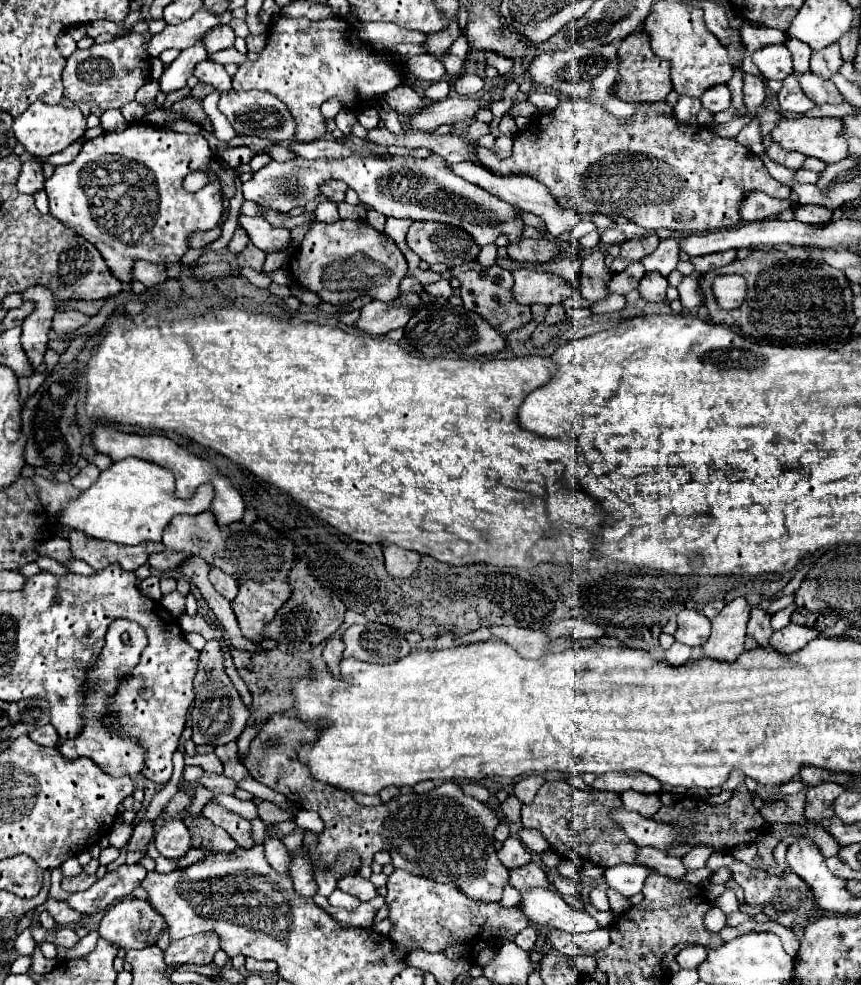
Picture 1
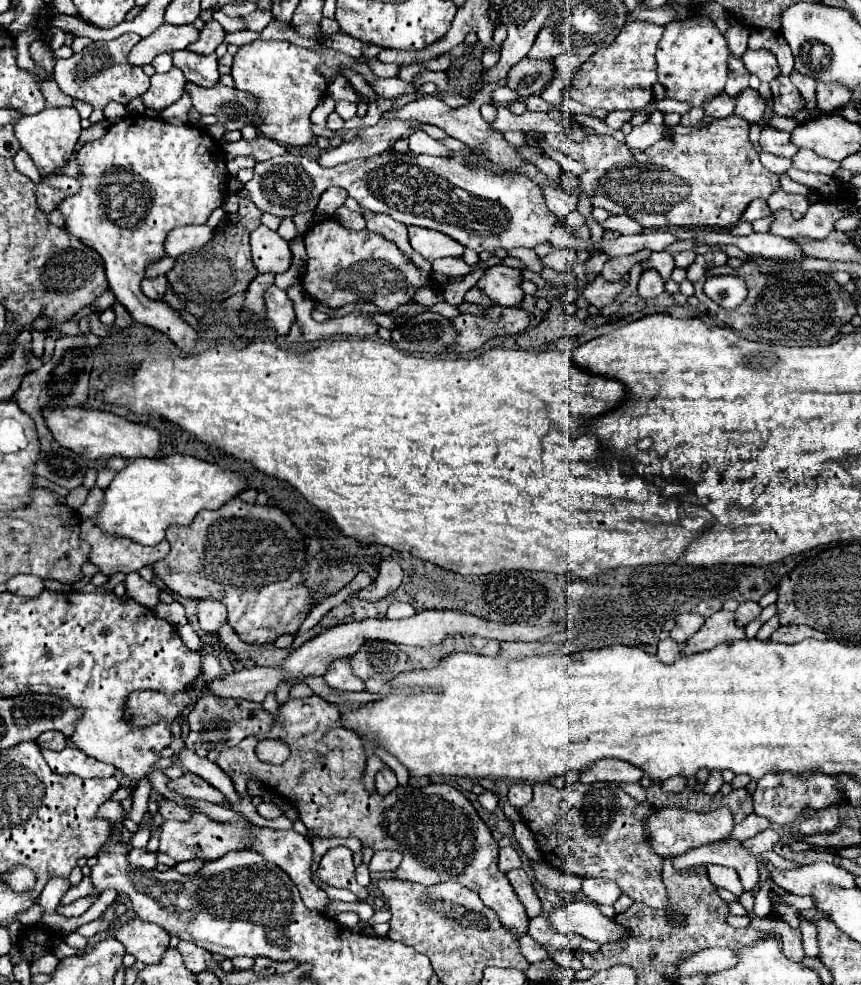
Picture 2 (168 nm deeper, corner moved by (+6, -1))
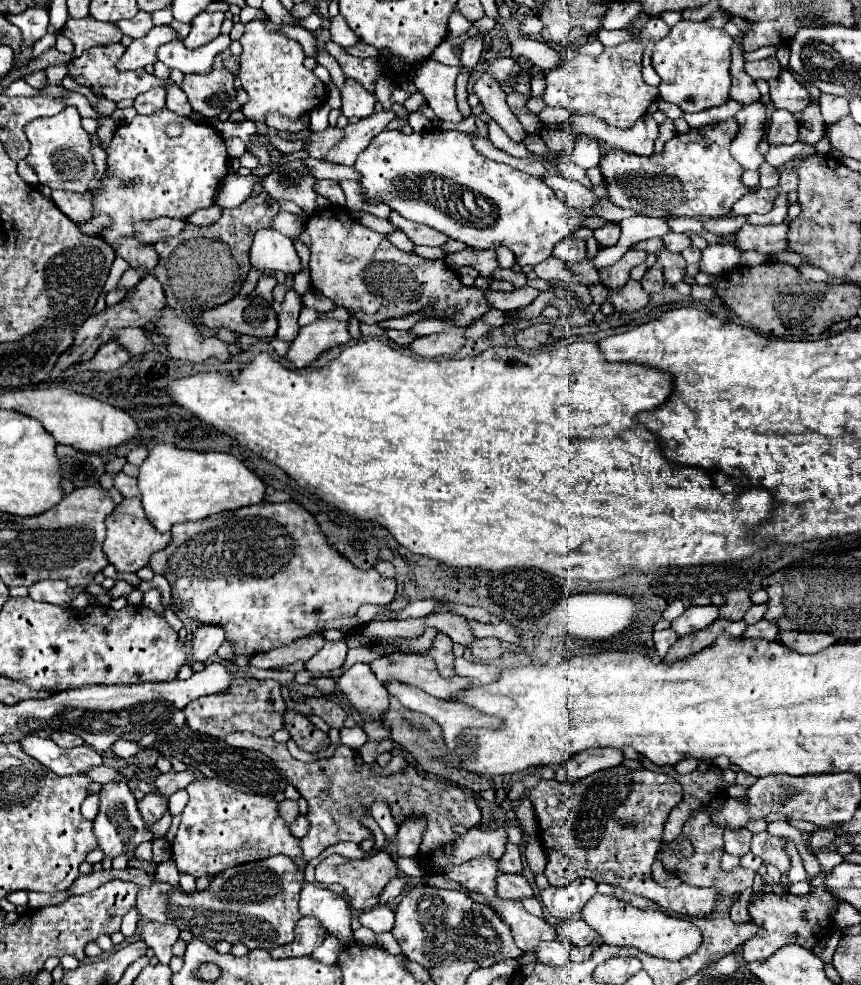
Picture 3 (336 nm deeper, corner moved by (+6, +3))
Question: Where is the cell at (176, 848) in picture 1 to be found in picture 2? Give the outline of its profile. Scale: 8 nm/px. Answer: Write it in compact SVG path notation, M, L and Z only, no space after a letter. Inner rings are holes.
M191 808L191 818L187 822L165 822L163 824L159 852L169 854L177 862L195 860L195 858L201 858L205 862L213 862L213 860L219 860L221 856L225 856L227 852L251 850L251 848L253 848L253 836L247 832L245 822L239 822L239 824L215 822L207 814Z

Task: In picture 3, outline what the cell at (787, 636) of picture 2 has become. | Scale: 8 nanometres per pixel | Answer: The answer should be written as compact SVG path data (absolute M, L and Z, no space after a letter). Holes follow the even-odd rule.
M779 632L777 640L793 650L797 650L799 654L815 654L825 650L827 646L835 644L835 638L829 634L817 634L817 632Z

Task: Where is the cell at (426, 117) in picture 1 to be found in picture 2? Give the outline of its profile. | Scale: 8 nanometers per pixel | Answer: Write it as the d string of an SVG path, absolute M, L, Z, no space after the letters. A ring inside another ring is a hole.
M379 120L375 126L363 126L357 138L343 142L339 148L325 150L323 156L319 158L319 164L323 168L333 168L349 160L381 154L389 150L399 138L409 138L411 132L415 132L413 126L421 126L421 124L403 122L403 120Z

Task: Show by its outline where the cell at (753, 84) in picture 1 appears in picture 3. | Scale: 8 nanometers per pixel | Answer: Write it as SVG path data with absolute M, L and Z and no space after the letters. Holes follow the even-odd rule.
M757 100L749 106L743 106L735 118L741 128L731 144L731 154L743 168L755 170L765 162L757 152L757 144L763 140L765 134L765 122L767 122L765 106L761 100Z

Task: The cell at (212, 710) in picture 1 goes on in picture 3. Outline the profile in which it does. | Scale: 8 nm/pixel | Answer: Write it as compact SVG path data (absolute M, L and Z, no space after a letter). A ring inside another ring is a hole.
M237 676L229 692L197 698L185 706L183 714L187 718L189 728L213 738L221 738L231 732L251 732L257 736L273 736L275 730L283 728L285 710L287 706L281 696L281 686L275 680L253 680L253 678Z

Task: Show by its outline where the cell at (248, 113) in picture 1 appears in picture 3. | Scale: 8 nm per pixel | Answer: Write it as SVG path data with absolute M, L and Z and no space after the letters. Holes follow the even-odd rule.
M227 50L217 56L211 74L187 74L183 80L183 92L187 94L191 108L207 118L241 110L233 88L233 76L223 68L223 58L229 54L231 52Z

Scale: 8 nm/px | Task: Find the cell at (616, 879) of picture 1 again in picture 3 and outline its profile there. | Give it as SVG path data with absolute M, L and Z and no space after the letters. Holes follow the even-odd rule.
M581 878L561 888L549 886L541 890L541 902L545 904L551 916L559 920L569 920L575 914L579 914L583 904L591 900L595 894L597 894L597 882Z

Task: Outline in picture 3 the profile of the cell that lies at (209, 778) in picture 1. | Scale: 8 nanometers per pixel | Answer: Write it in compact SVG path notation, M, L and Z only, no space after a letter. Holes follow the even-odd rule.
M185 770L185 772L169 772L169 774L159 774L157 780L155 780L155 786L161 794L165 796L171 796L173 792L181 790L181 788L187 788L193 780L203 780L205 776L201 776L201 772L197 770Z

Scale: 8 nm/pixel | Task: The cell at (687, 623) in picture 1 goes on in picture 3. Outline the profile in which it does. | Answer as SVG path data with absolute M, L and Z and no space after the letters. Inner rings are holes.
M713 604L711 606L689 606L679 618L671 622L671 628L679 636L685 636L701 628L707 628L715 618L719 618L719 610Z

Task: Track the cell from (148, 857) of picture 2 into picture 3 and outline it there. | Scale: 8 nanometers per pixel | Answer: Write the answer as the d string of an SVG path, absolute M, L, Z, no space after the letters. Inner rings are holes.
M157 838L153 840L153 862L165 862L171 858L171 850L169 844L165 842L165 838Z

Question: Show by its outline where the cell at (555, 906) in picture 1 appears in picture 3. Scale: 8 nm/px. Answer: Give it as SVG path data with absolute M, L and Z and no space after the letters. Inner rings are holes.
M595 894L585 904L585 908L581 910L581 920L587 926L591 926L605 944L633 946L639 948L641 952L647 952L657 958L667 958L667 960L681 960L683 956L695 952L701 944L701 932L691 920L675 918L661 910L639 910L629 906L623 900L603 896L603 894Z

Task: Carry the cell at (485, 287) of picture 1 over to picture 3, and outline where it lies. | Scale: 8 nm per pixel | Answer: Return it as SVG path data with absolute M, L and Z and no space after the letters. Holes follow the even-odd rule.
M449 326L441 334L431 334L417 338L409 350L423 358L437 358L437 356L451 356L457 354L465 346L465 330L461 326Z

